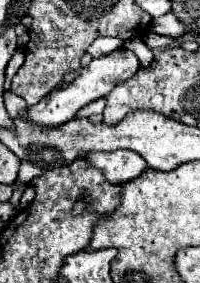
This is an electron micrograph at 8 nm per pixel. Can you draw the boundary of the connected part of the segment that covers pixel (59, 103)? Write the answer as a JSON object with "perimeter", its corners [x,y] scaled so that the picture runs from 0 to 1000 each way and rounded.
{"perimeter":[[[590,173],[580,187],[520,194],[500,208],[460,208],[440,237],[410,237],[400,251],[330,265],[320,293],[290,314],[270,314],[260,329],[240,329],[200,364],[140,378],[130,420],[170,442],[220,442],[220,449],[320,442],[330,428],[380,413],[390,385],[410,385],[420,371],[440,371],[500,343],[530,343],[570,314],[570,300],[650,279],[680,251],[690,251],[690,201],[640,173]]]}

